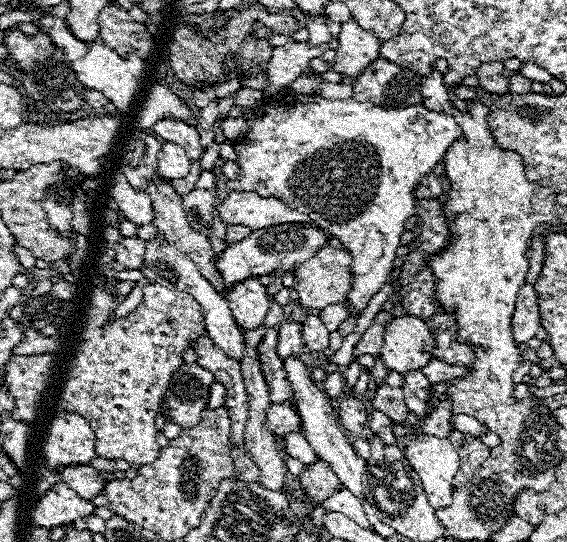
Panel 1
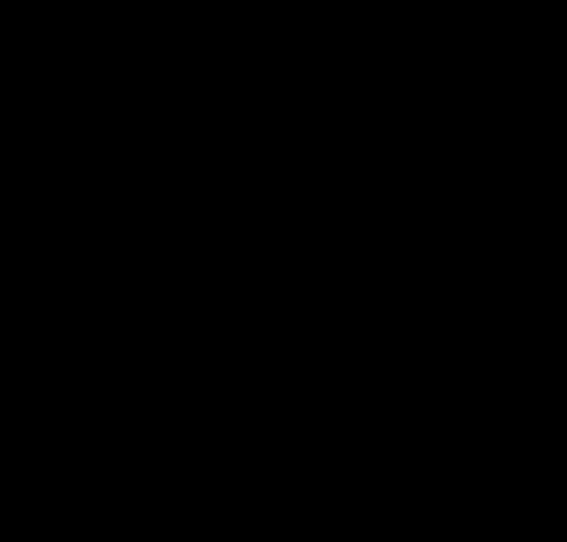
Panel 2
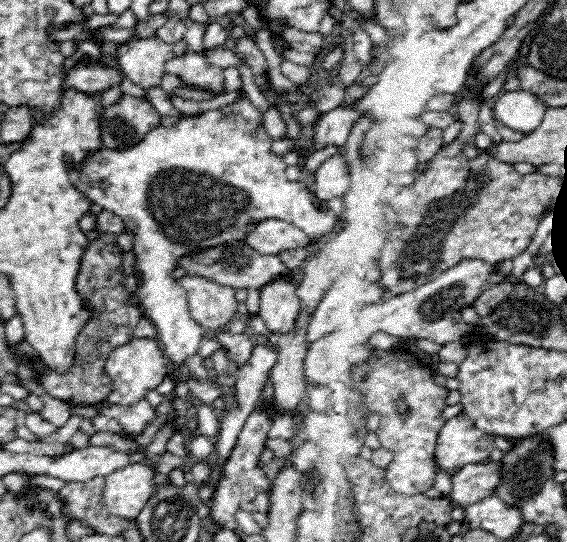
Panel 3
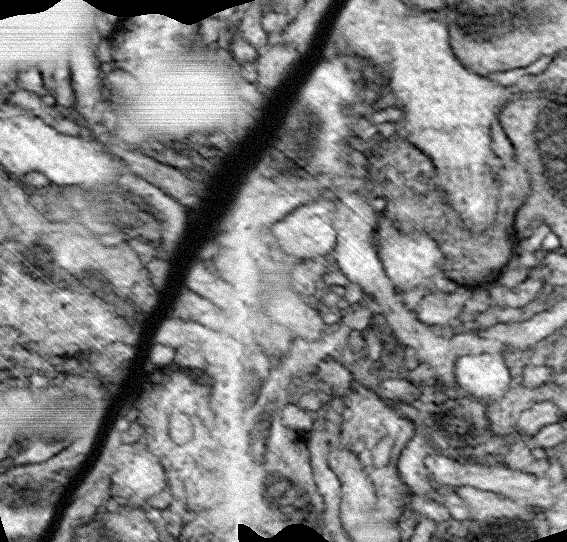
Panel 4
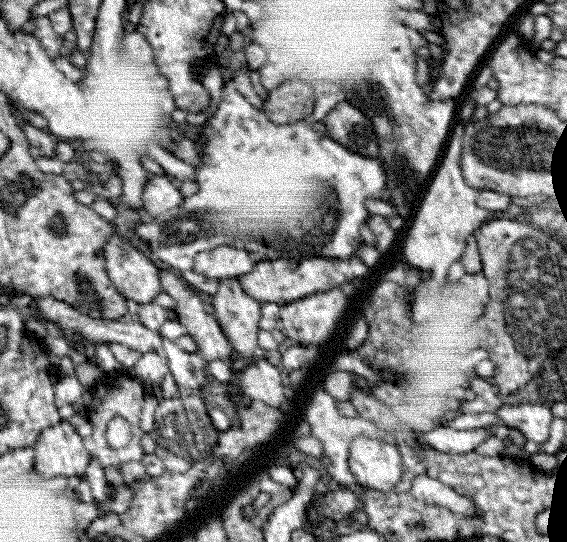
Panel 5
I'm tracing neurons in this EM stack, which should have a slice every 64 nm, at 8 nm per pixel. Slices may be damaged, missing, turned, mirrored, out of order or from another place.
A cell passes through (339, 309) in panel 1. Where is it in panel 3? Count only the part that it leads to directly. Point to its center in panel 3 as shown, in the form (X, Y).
(207, 347)

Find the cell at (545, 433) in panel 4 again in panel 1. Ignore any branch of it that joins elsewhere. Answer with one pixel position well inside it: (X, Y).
(516, 529)

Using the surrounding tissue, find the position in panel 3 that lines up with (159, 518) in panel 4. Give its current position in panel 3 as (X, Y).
(461, 482)

